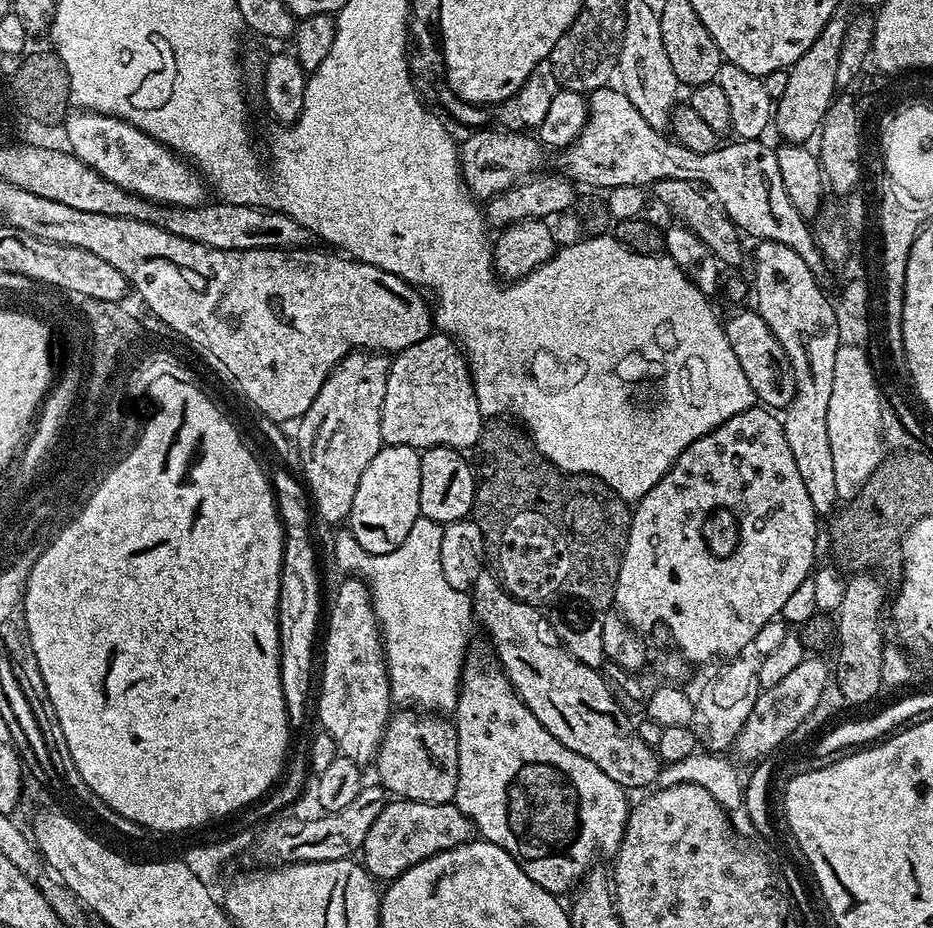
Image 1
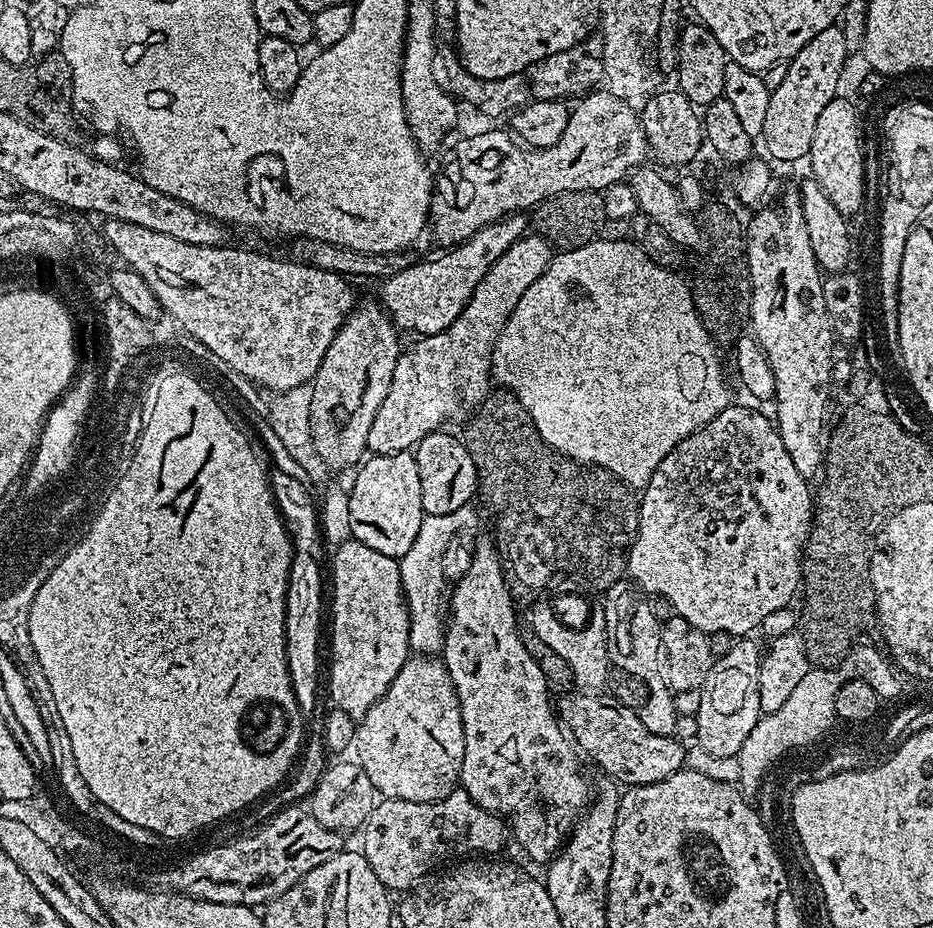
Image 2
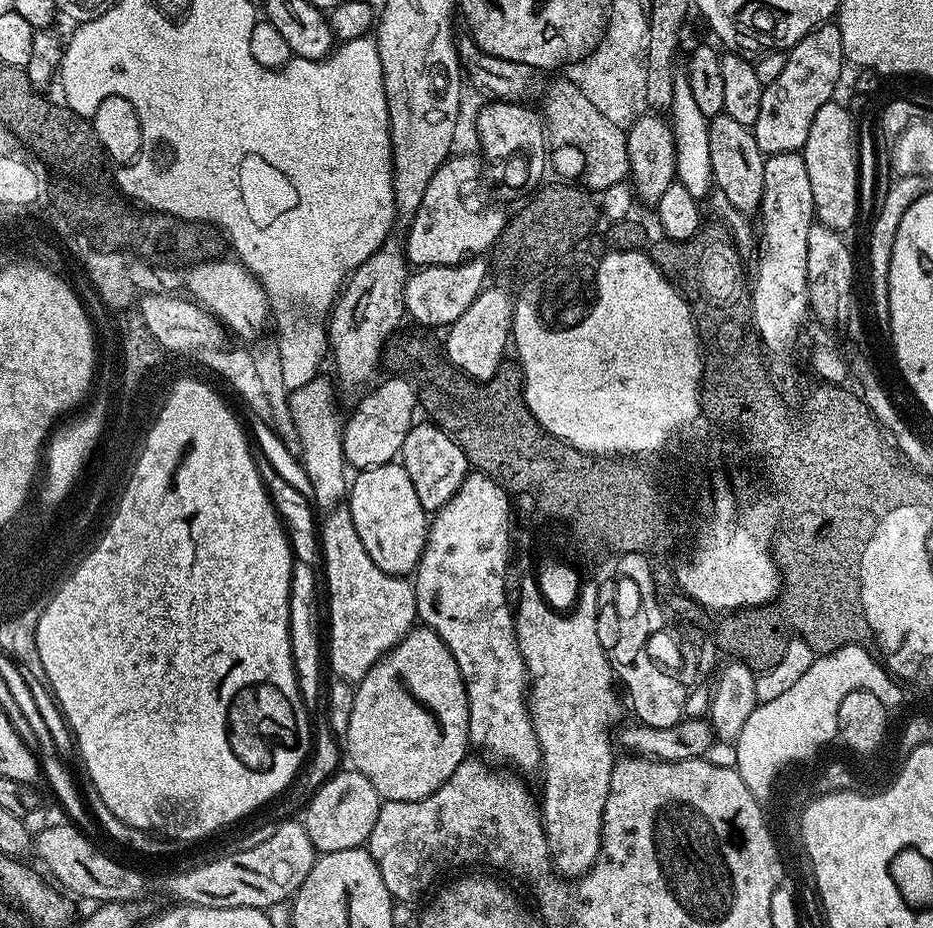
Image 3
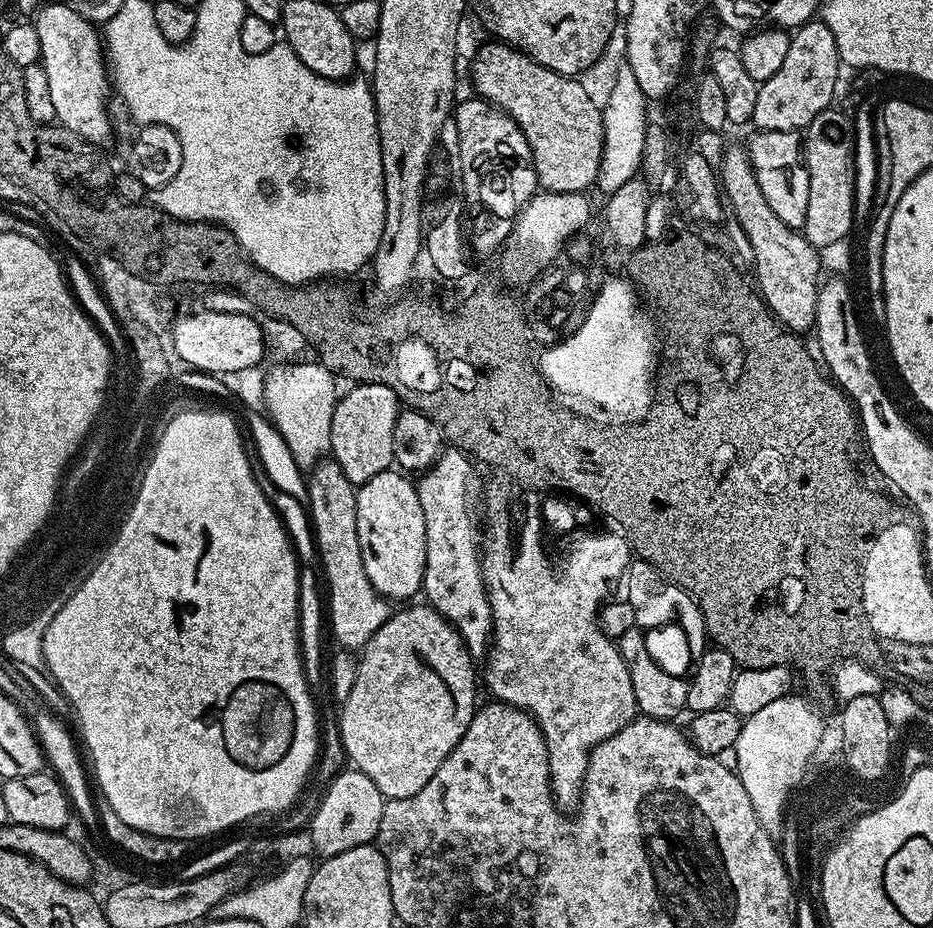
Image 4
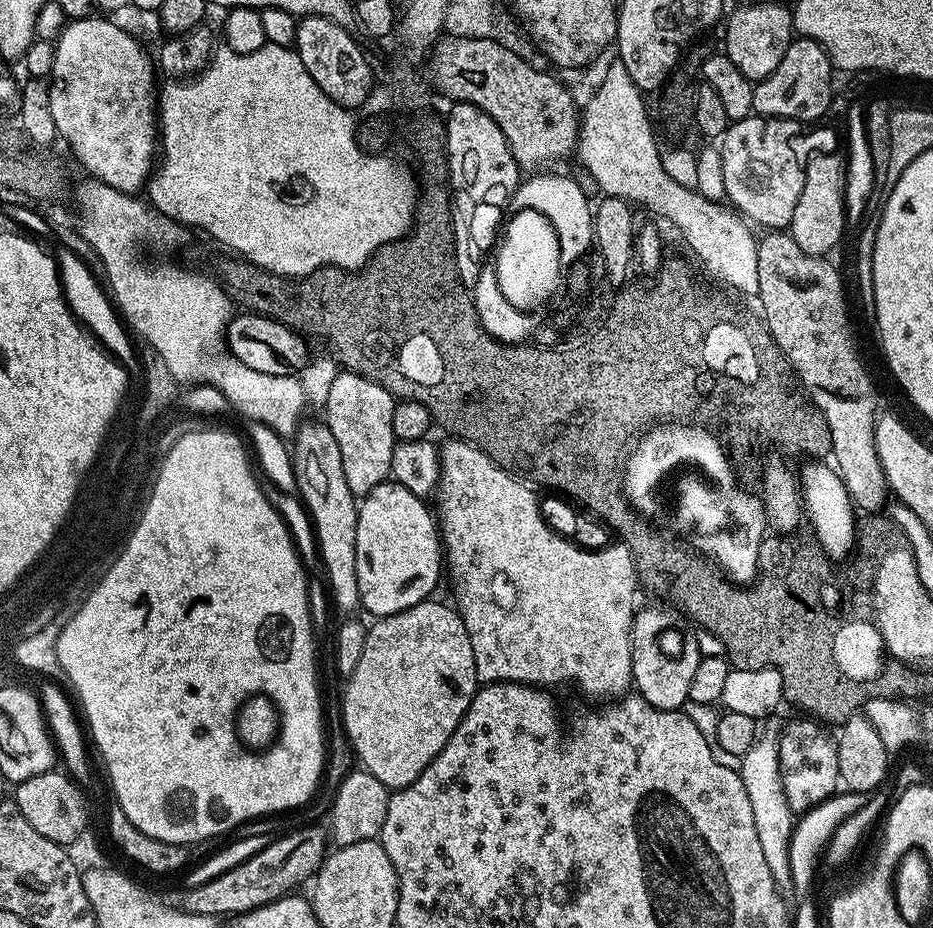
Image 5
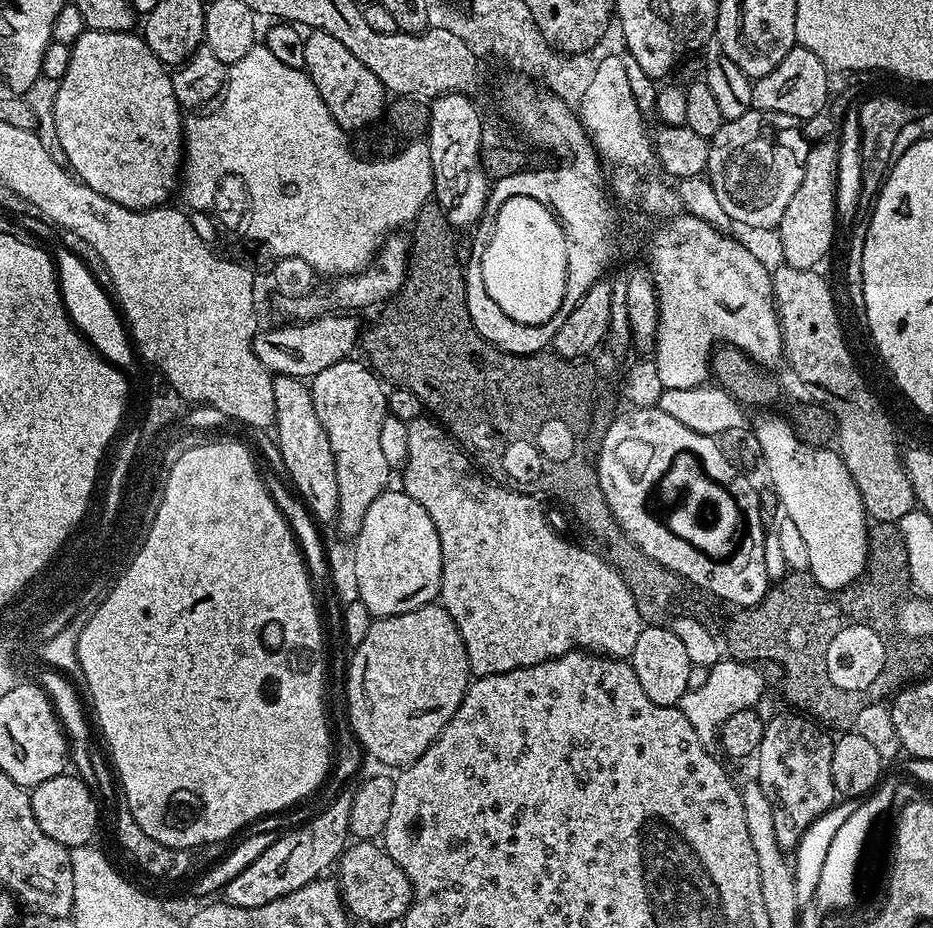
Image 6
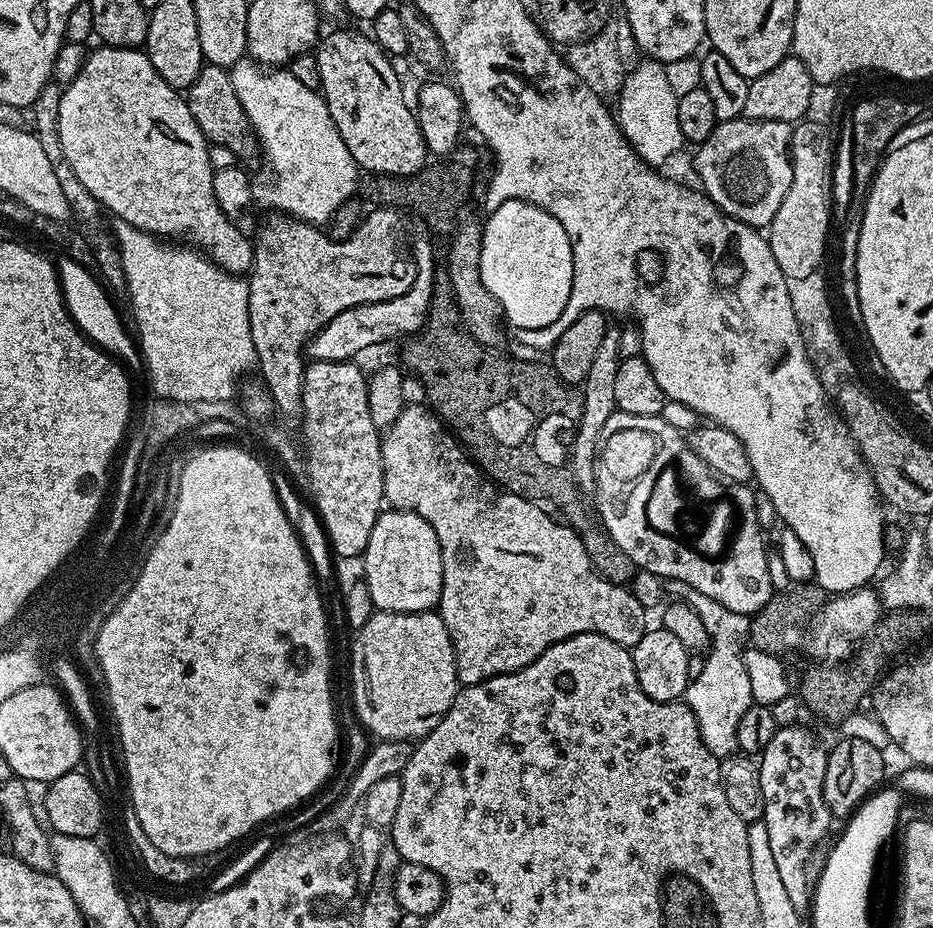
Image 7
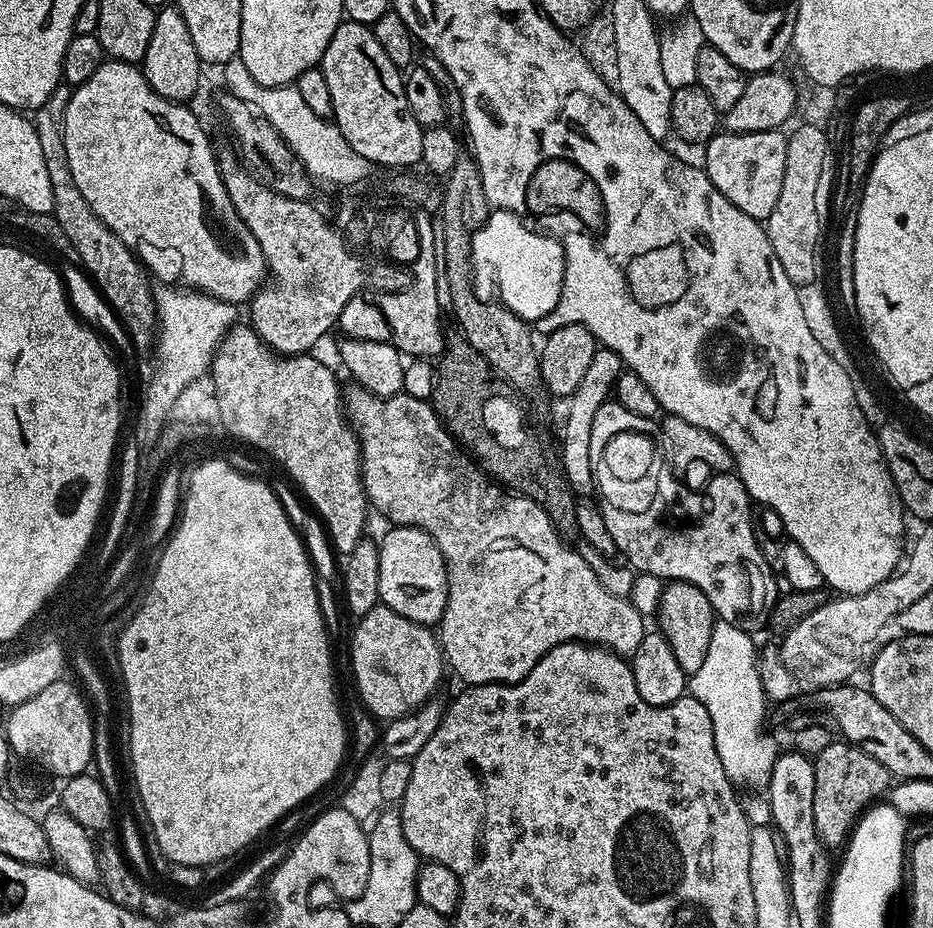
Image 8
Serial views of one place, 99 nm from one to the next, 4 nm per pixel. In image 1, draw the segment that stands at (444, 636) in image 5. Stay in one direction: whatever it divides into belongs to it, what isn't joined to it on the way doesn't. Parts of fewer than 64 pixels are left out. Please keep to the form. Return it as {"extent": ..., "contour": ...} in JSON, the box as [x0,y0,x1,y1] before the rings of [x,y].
{"extent":[374,710,458,804],"contour":[[[400,710],[389,719],[384,729],[384,739],[380,741],[380,751],[376,753],[374,769],[380,775],[379,783],[393,797],[417,800],[423,804],[450,804],[456,799],[458,786],[458,738],[456,726],[451,719],[440,714],[425,714],[420,710]]]}

